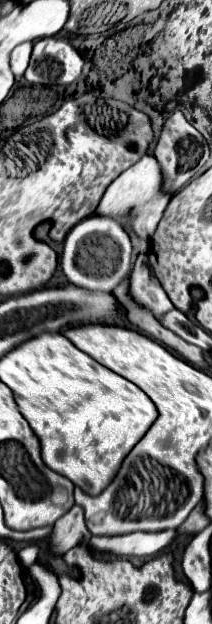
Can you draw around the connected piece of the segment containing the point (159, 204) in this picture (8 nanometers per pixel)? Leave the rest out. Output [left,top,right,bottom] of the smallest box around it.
[97,156,171,240]

